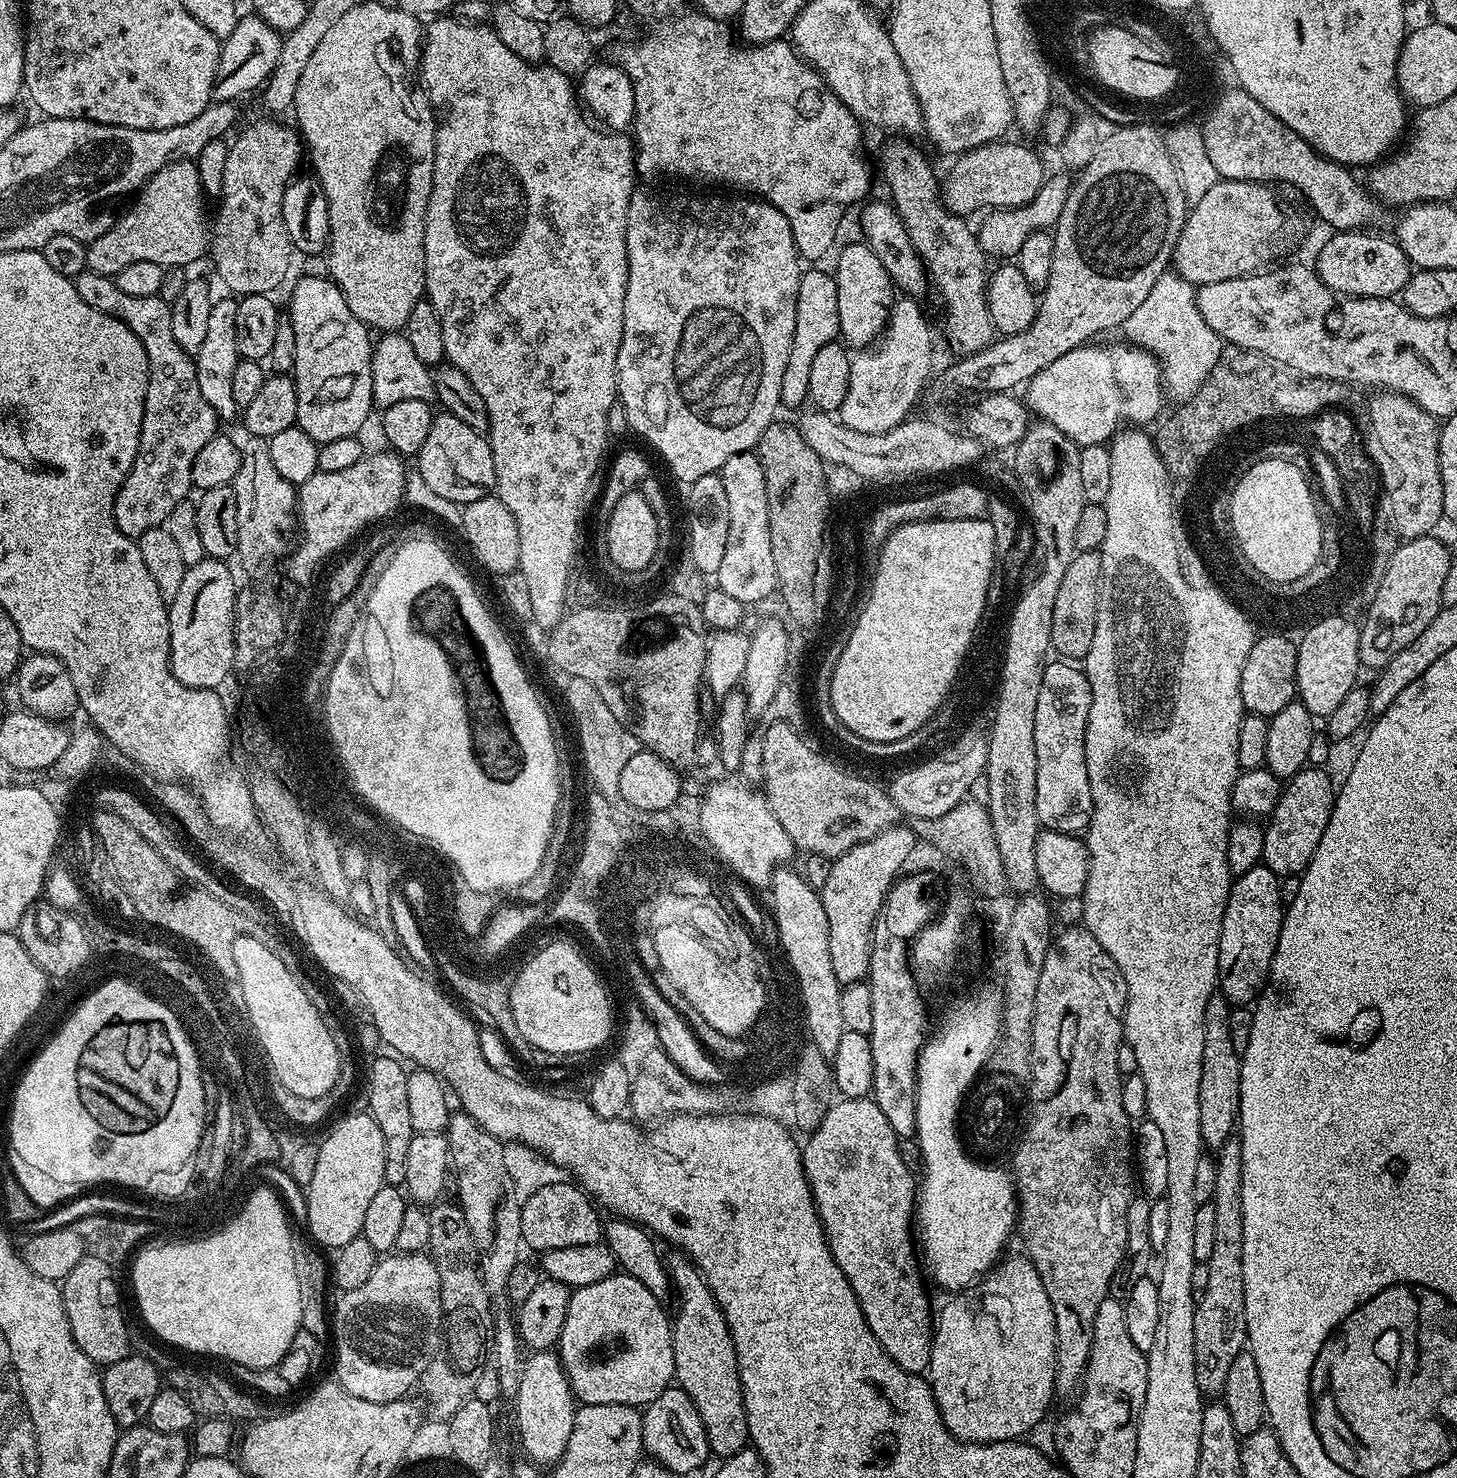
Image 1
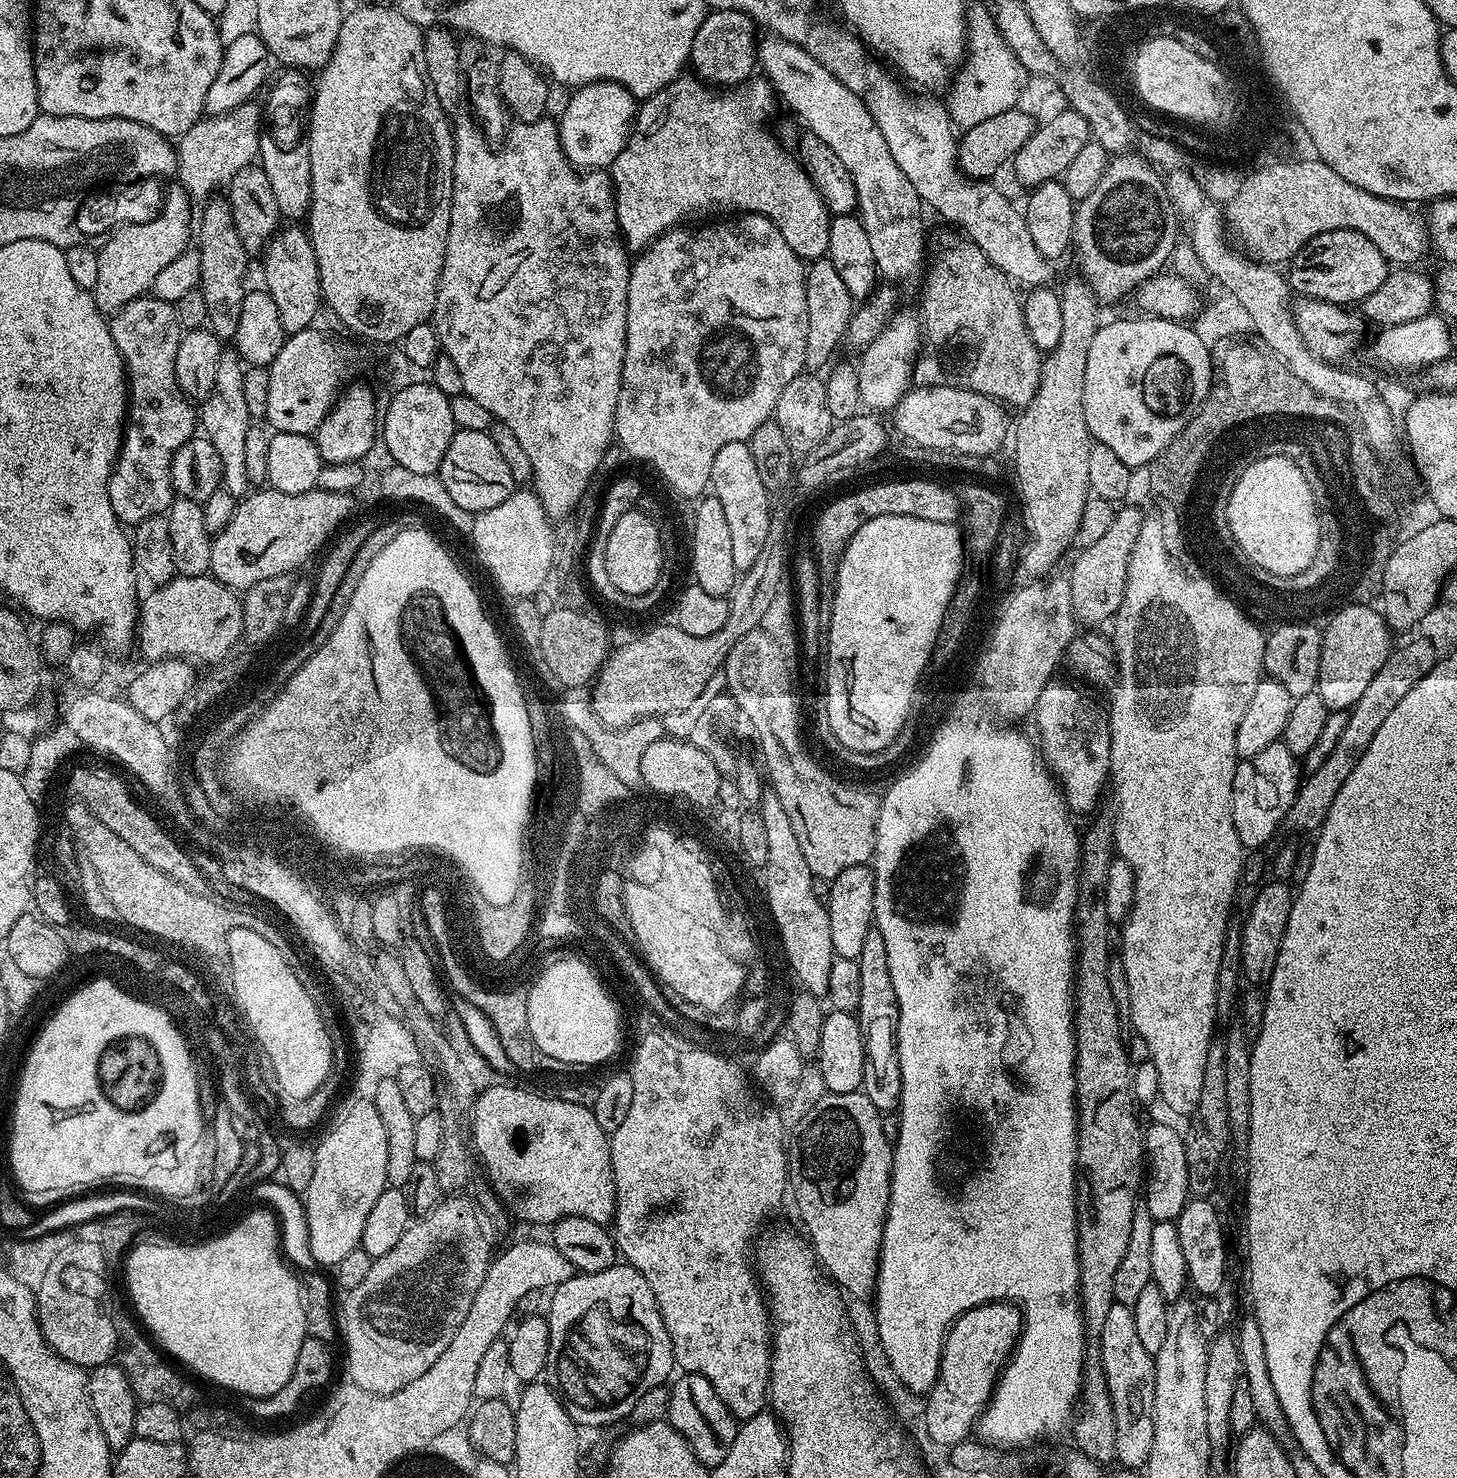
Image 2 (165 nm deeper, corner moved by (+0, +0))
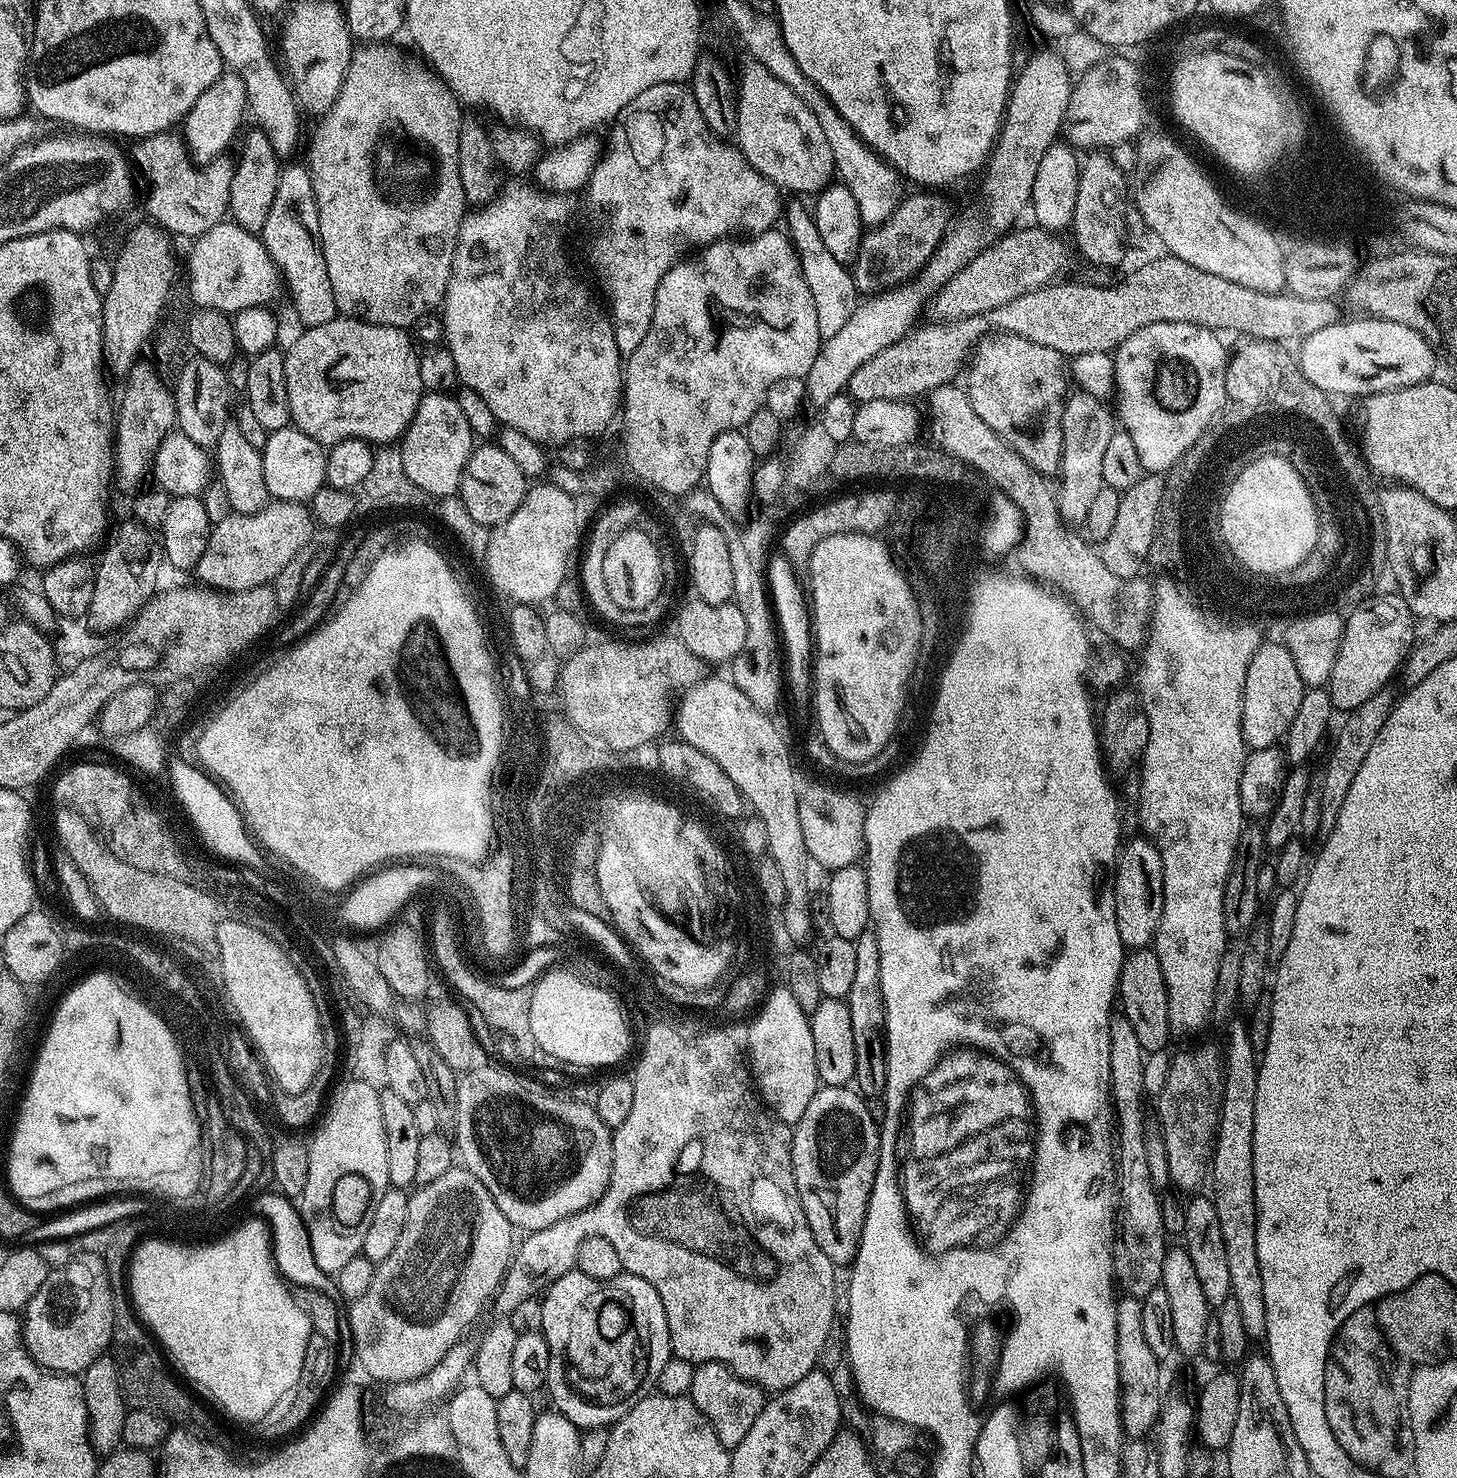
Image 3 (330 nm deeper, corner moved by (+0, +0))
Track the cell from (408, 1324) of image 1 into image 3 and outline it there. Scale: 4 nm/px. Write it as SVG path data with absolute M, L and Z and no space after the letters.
M454 1166L446 1174L442 1174L442 1178L437 1178L435 1182L419 1185L409 1195L408 1201L410 1202L410 1210L406 1210L406 1226L402 1229L402 1235L398 1237L394 1251L382 1263L376 1265L374 1282L370 1282L366 1294L362 1294L362 1298L351 1301L349 1308L352 1309L348 1312L348 1328L352 1331L352 1348L356 1351L356 1360L364 1367L366 1375L381 1380L381 1385L384 1386L411 1385L413 1380L422 1378L430 1370L434 1370L434 1366L438 1366L438 1362L442 1362L442 1358L446 1358L450 1349L465 1339L464 1331L479 1318L484 1303L487 1300L489 1303L495 1297L514 1255L512 1223L506 1218L506 1214L502 1214L502 1210L498 1210L498 1202L494 1202L494 1198L490 1198L490 1190L486 1190L486 1186L482 1186L482 1182L478 1182L478 1178L474 1174L470 1174L467 1168Z

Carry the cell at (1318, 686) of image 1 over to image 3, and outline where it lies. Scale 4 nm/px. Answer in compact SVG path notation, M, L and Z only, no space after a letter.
M1374 595L1370 602L1358 606L1358 610L1348 614L1343 621L1342 642L1338 646L1338 658L1334 658L1334 670L1326 685L1332 699L1332 707L1337 713L1352 712L1358 706L1362 706L1362 702L1366 702L1366 698L1374 698L1374 694L1378 694L1384 688L1389 687L1390 681L1388 679L1395 672L1397 675L1401 671L1402 665L1413 647L1412 624L1414 625L1414 617L1412 608L1406 606L1406 602L1400 595L1391 595Z

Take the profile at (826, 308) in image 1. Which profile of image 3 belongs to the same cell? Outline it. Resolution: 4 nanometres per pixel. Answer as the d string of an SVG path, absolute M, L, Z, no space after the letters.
M792 204L789 208L787 205L786 220L787 216L786 232L796 248L806 286L810 286L810 295L814 297L814 310L818 313L818 334L821 341L829 340L838 334L838 330L842 330L842 326L846 326L846 322L850 322L850 314L858 303L856 279L842 262L837 262L832 257L830 250L826 250L822 237L818 235L816 217L809 209L807 212L800 204Z

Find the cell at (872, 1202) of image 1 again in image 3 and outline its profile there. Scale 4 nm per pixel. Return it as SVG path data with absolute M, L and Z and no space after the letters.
M820 1086L792 1133L792 1169L806 1214L806 1222L826 1258L833 1266L851 1265L858 1254L870 1194L880 1161L880 1125L868 1108L868 1100L851 1087L826 1088Z

